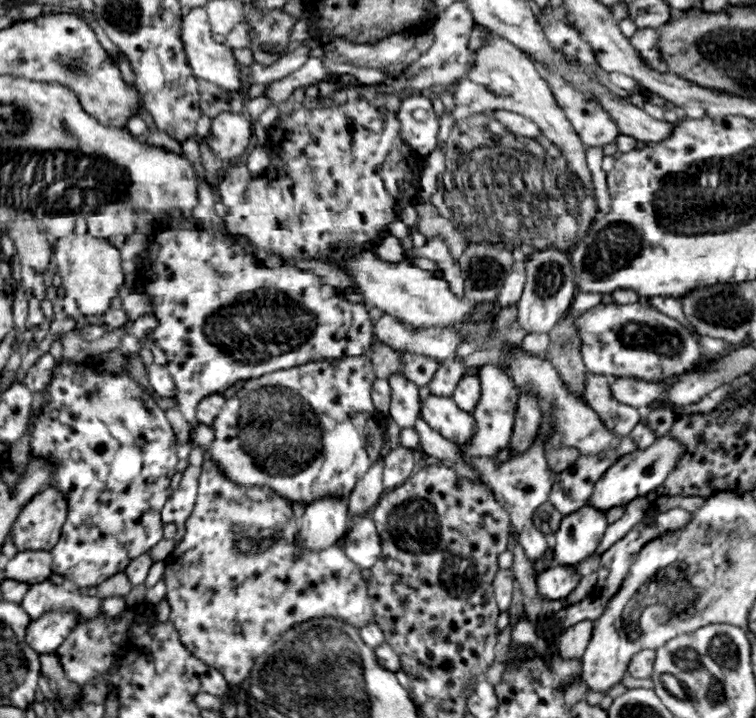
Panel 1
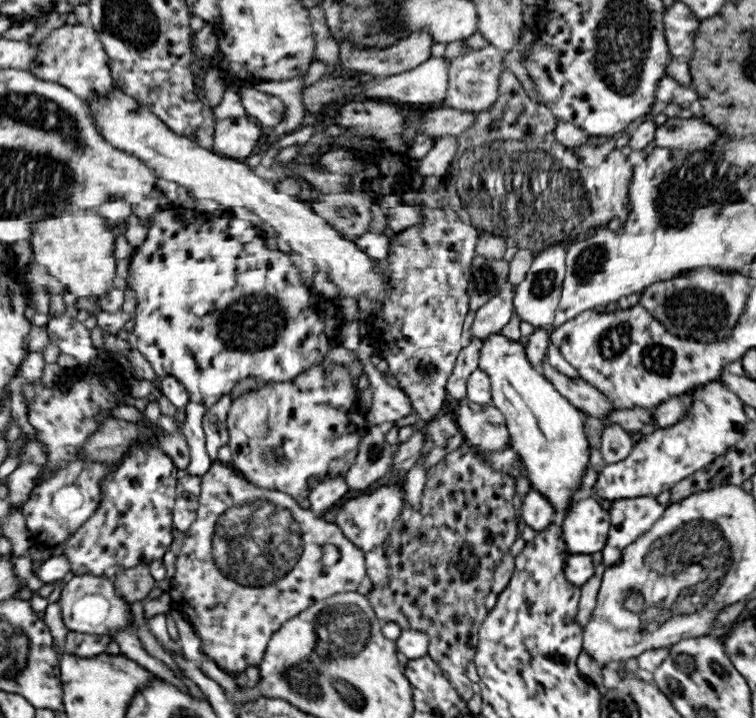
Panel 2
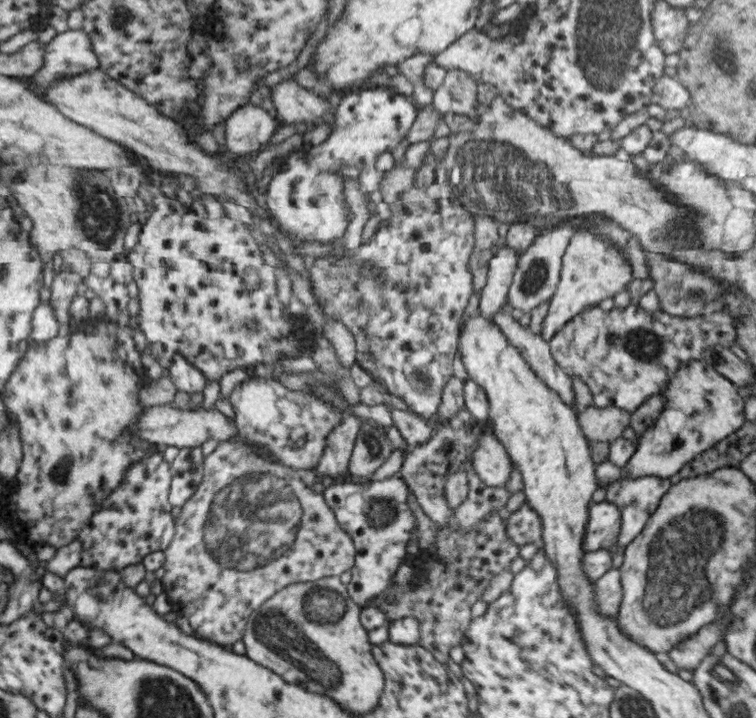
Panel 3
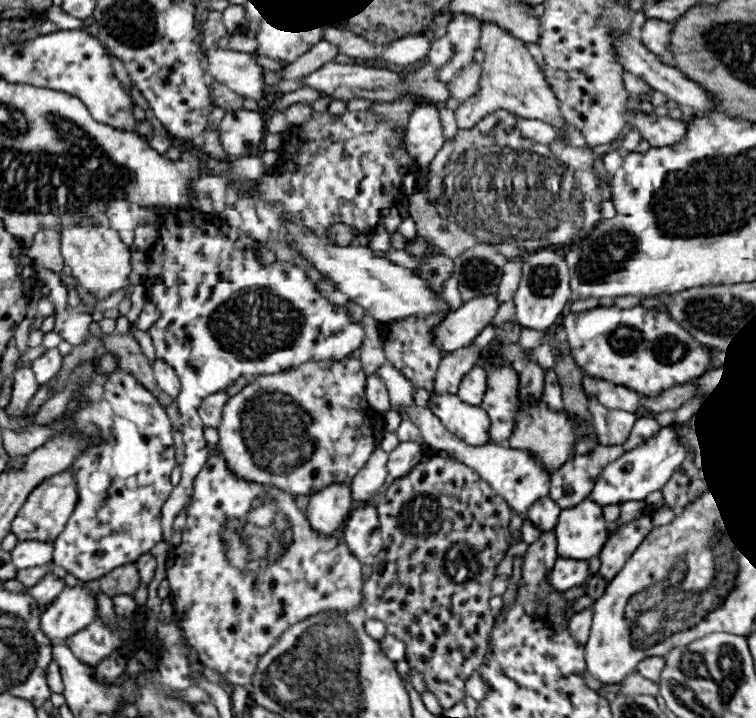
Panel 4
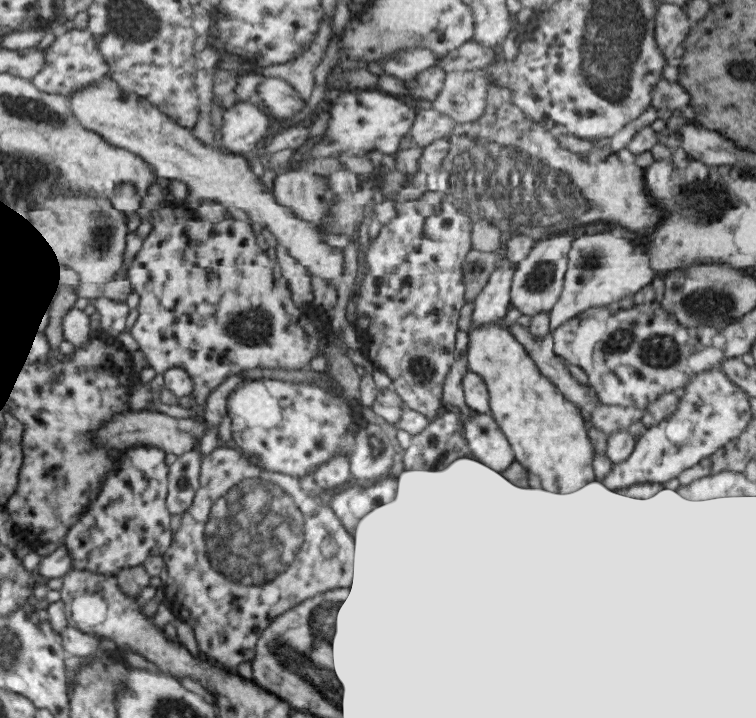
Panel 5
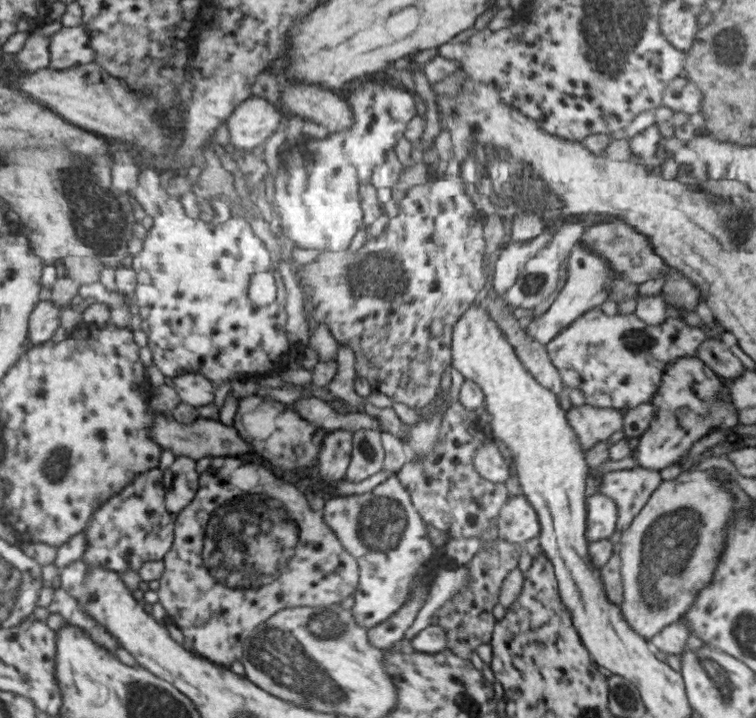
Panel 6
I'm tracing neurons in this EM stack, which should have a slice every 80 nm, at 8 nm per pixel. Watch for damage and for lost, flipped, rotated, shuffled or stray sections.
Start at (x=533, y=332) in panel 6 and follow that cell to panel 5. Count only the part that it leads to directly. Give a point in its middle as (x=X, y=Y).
(x=714, y=216)

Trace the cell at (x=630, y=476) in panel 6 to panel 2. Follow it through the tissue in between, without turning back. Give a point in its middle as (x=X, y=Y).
(x=628, y=519)

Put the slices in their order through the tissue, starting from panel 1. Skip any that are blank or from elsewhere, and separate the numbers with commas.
1, 4, 2, 5, 3, 6

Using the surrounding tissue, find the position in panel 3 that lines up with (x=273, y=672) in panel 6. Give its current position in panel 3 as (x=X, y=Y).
(x=274, y=645)

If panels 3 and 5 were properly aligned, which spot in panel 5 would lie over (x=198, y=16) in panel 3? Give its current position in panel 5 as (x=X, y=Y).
(x=197, y=14)

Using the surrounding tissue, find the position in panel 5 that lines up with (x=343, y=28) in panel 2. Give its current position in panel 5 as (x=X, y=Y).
(x=350, y=15)

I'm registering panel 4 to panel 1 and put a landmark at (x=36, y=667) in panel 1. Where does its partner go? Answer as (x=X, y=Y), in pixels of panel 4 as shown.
(x=46, y=657)

